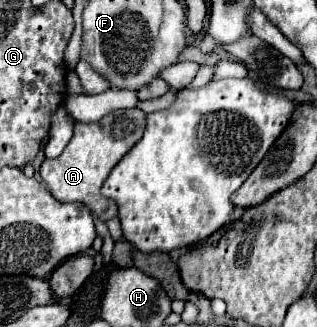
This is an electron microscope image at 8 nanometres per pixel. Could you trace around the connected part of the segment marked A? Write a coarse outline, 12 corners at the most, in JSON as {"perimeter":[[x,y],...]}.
{"perimeter":[[117,109],[75,135],[41,177],[59,201],[117,215],[101,195],[111,169],[143,137],[147,115]]}

